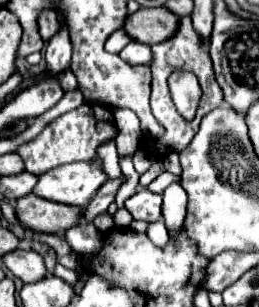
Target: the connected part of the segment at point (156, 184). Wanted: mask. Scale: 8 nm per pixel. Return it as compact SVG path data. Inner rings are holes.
M163 171L152 183L150 183L148 189L154 193L162 194L170 183L178 180L181 180L180 176Z

